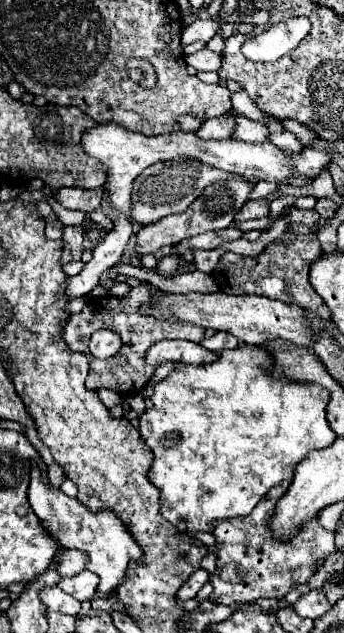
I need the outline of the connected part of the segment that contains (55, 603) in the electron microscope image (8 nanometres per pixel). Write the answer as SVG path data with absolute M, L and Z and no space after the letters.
M58 586L44 588L39 596L42 602L53 611L76 616L78 610L80 610L80 602L74 596L70 596L64 590L60 590Z

